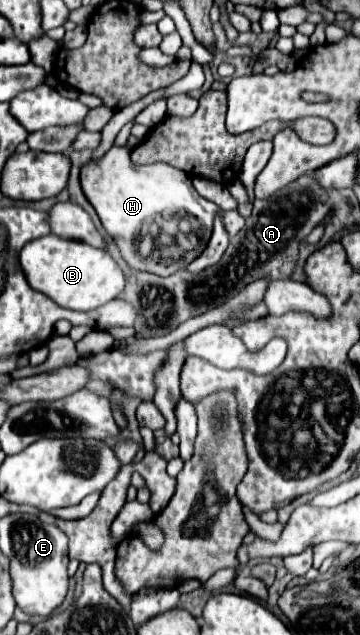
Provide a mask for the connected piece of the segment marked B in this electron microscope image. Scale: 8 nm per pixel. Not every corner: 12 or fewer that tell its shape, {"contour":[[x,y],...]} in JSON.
{"contour":[[55,234],[19,256],[27,282],[69,310],[125,288],[105,250]]}

